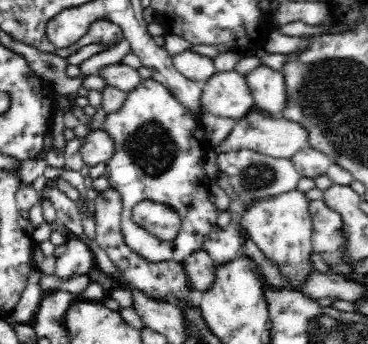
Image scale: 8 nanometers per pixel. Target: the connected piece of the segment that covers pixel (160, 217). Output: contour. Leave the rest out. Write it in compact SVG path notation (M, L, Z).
M149 201L140 202L133 209L132 219L150 234L164 241L176 238L182 227L181 218L176 211L164 204Z

